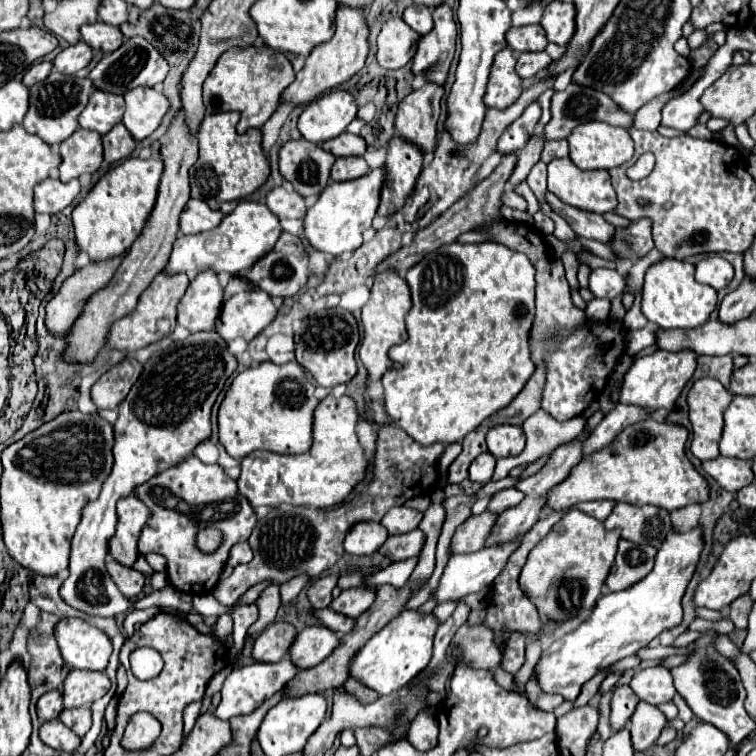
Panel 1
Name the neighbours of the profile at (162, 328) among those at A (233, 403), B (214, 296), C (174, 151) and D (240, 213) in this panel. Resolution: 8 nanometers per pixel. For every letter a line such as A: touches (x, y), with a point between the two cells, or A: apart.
A: apart
B: touches (179, 301)
C: touches (134, 306)
D: touches (178, 273)

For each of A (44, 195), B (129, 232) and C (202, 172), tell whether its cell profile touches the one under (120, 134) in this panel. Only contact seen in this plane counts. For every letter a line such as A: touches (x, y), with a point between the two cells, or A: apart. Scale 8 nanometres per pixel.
A: apart
B: touches (120, 161)
C: apart

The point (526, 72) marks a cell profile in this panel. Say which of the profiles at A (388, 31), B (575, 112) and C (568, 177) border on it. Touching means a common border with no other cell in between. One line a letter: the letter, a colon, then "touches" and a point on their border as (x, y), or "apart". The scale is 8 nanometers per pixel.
A: apart
B: apart
C: apart

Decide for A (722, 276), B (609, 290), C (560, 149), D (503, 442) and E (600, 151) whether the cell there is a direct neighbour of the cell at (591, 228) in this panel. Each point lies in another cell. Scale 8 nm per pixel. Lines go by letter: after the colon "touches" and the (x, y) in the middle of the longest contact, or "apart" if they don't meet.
A: apart
B: apart
C: apart
D: apart
E: apart

